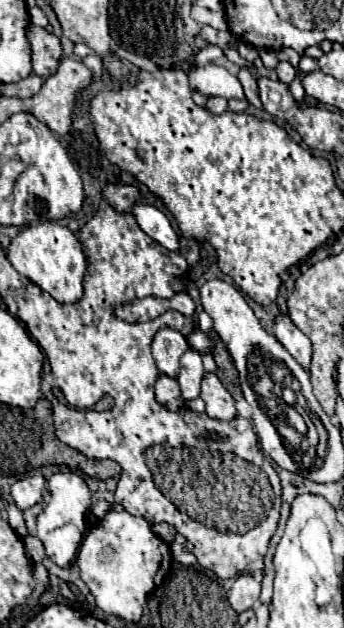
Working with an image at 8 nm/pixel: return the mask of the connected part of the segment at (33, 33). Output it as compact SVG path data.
M35 25L27 27L27 39L31 45L33 73L47 79L57 69L57 63L61 57L61 43L55 35L51 35L43 27L35 27Z

